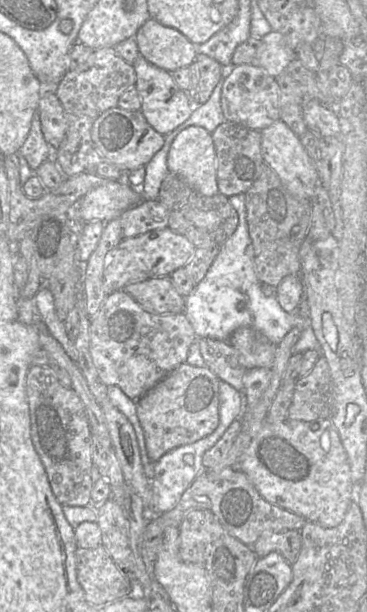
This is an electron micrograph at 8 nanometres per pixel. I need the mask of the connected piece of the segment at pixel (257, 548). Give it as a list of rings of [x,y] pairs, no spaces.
[[[288,530],[264,534],[251,547],[258,557],[264,557],[271,552],[277,552],[290,564],[293,564],[298,558],[301,545],[302,536],[300,531]]]

